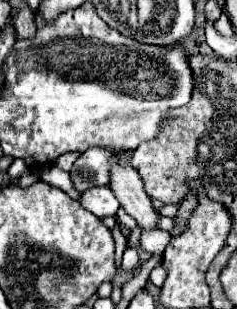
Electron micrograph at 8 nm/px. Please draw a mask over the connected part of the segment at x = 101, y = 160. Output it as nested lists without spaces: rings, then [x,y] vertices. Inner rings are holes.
[[[93,148],[93,150],[83,152],[69,170],[75,190],[85,192],[93,186],[105,186],[109,182],[109,158],[113,154],[117,154],[121,162],[131,158],[131,152],[123,152],[123,150]]]

